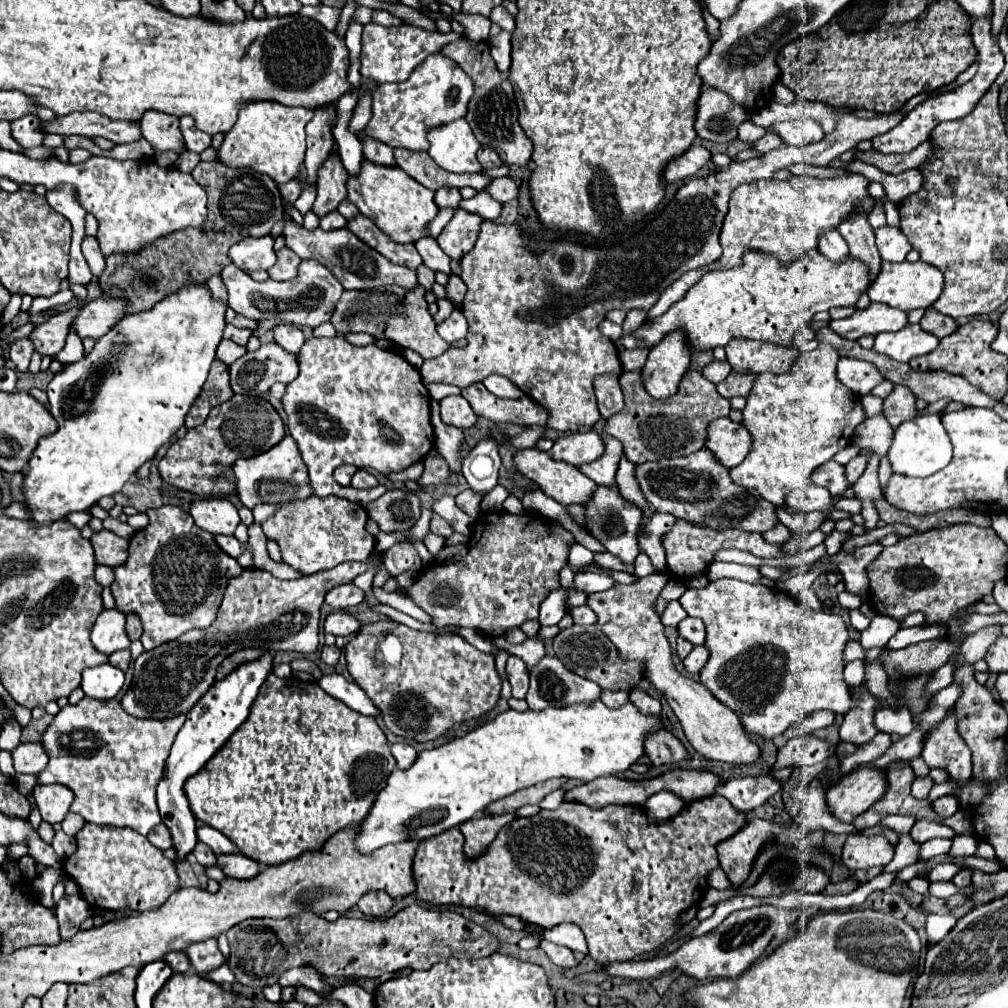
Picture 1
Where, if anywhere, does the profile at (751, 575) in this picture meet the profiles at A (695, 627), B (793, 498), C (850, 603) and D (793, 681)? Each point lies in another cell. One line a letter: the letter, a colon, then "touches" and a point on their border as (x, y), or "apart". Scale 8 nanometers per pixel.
A: apart
B: apart
C: apart
D: touches (735, 578)

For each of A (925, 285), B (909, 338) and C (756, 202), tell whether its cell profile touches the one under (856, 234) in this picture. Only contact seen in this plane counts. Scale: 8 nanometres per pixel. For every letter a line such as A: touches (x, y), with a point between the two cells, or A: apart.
A: touches (877, 272)
B: apart
C: touches (851, 213)

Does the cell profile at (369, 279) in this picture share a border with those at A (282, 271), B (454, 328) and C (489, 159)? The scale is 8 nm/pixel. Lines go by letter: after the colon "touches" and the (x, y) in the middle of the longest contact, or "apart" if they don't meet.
A: touches (294, 252)
B: apart
C: apart

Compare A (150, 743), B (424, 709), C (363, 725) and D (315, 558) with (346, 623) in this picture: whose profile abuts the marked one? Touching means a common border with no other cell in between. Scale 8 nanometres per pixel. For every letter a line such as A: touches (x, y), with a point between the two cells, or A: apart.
A: apart
B: touches (355, 632)
C: apart
D: apart

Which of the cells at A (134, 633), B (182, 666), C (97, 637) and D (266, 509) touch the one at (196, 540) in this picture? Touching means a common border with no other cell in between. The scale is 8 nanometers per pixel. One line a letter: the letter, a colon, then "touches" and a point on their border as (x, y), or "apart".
A: touches (140, 622)
B: touches (201, 628)
C: touches (120, 611)
D: apart

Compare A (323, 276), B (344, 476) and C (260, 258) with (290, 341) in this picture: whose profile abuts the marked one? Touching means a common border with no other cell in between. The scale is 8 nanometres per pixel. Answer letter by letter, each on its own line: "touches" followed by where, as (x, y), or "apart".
A: touches (291, 324)
B: apart
C: apart

